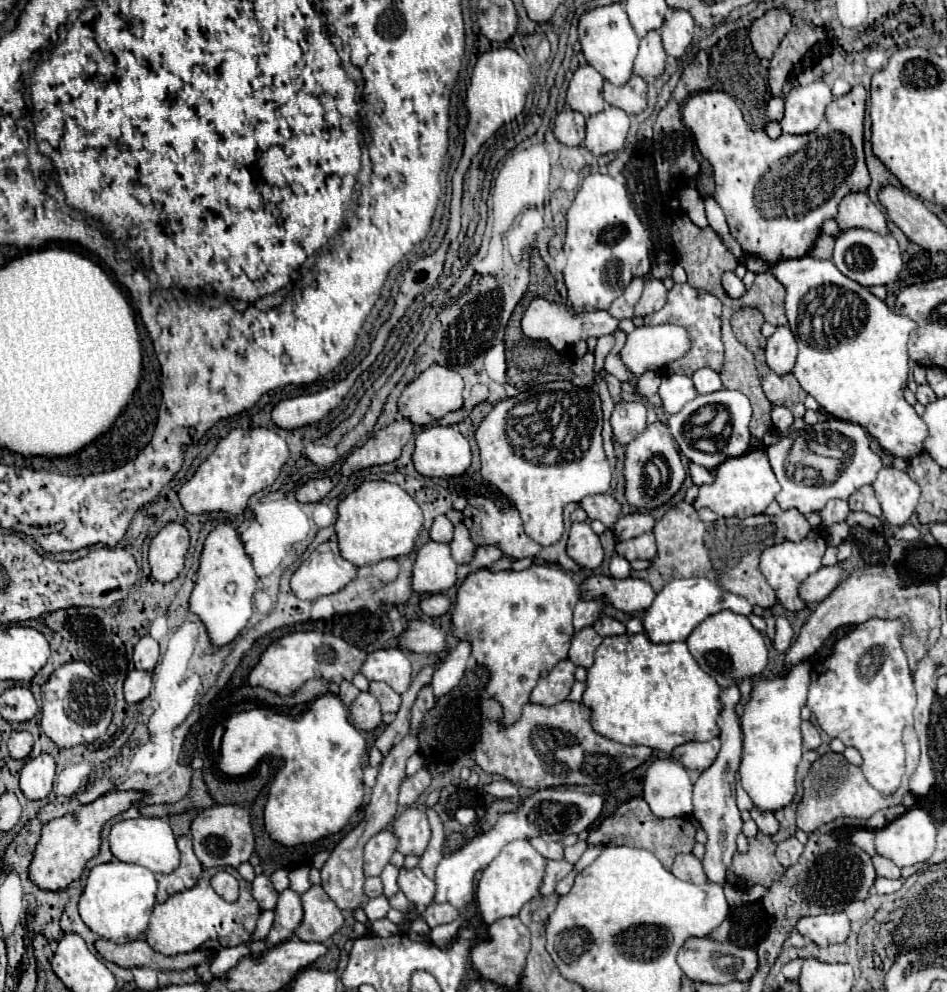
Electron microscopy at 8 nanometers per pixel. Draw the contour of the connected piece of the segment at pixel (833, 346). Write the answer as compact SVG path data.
M743 252L743 258L747 270L769 272L787 290L785 312L799 344L793 376L801 388L831 416L863 426L893 456L911 460L923 452L927 426L903 398L909 372L907 340L917 324L891 312L881 298L841 274L831 260L803 256L769 262L751 252Z

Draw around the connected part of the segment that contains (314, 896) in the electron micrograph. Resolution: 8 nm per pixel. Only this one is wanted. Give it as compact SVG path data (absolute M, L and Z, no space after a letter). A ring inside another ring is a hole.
M311 886L301 900L305 914L295 936L303 942L327 942L343 926L341 910L321 886Z

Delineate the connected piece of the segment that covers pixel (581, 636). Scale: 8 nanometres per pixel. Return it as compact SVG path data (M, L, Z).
M589 626L579 630L573 640L571 640L571 648L569 648L569 660L575 666L583 666L583 668L591 668L593 664L593 656L595 650L599 648L599 644L603 642L603 638Z

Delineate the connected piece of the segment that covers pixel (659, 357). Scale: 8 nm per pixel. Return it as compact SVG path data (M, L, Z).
M677 324L641 326L627 336L619 356L631 374L641 376L681 358L689 346L691 342L685 328Z

